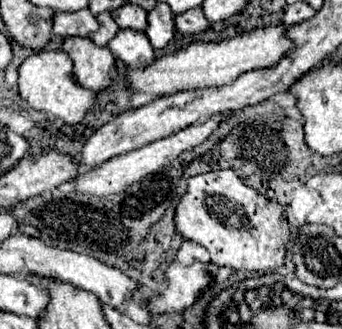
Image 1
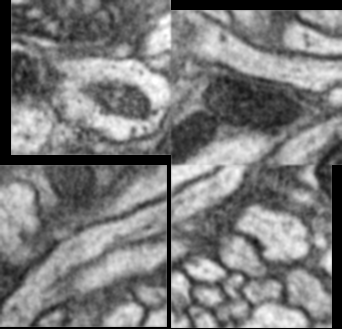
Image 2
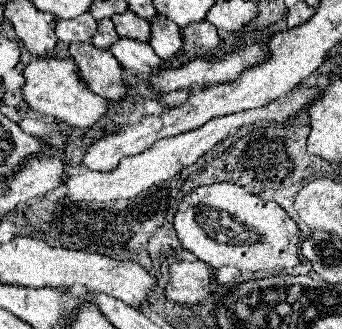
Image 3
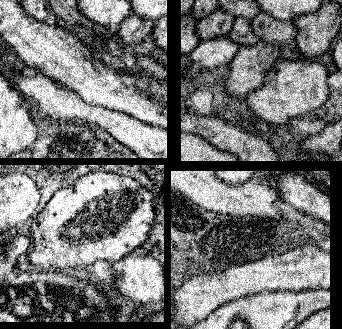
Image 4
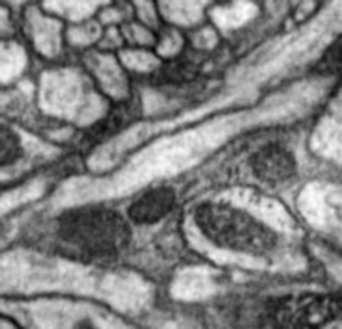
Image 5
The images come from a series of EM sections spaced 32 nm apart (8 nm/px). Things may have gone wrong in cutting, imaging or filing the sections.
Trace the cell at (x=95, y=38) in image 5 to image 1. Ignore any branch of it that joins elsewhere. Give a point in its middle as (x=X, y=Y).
(x=65, y=24)

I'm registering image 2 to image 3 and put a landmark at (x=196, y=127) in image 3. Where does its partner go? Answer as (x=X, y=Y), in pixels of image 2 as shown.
(x=142, y=207)

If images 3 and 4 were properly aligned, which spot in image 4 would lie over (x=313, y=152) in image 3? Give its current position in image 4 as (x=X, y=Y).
(x=30, y=141)

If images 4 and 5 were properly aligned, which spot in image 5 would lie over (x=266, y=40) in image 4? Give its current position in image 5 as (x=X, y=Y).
(x=89, y=44)

